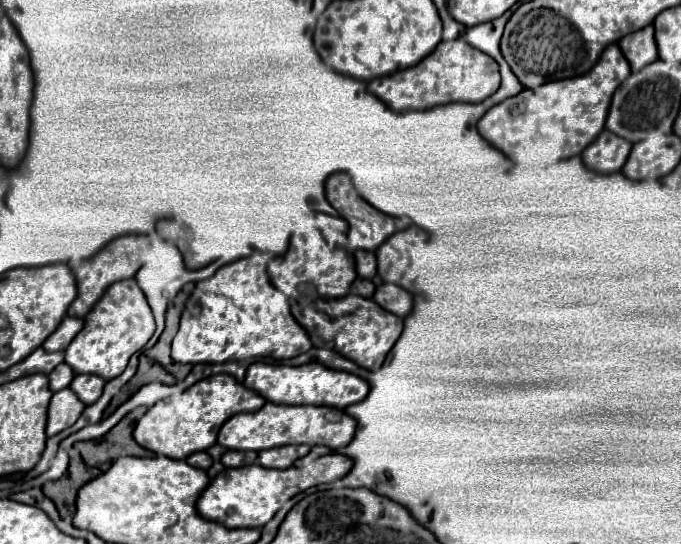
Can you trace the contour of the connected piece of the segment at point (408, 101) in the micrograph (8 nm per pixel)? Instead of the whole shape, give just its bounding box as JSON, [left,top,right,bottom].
[368,39,500,111]

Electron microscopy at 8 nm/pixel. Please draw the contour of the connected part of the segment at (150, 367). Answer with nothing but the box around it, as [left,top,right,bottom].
[128,355,176,393]

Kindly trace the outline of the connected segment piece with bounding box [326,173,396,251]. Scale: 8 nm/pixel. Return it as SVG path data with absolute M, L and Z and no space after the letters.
M332 173L326 179L326 199L328 203L340 213L340 217L344 217L348 221L348 241L346 247L350 251L356 249L370 249L374 251L376 247L380 247L380 243L384 243L384 239L388 239L392 233L396 233L396 223L394 217L374 209L370 203L366 203L354 189L350 177L346 173Z

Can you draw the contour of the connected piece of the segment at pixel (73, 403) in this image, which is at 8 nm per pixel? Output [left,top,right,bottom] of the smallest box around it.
[46,389,84,437]

